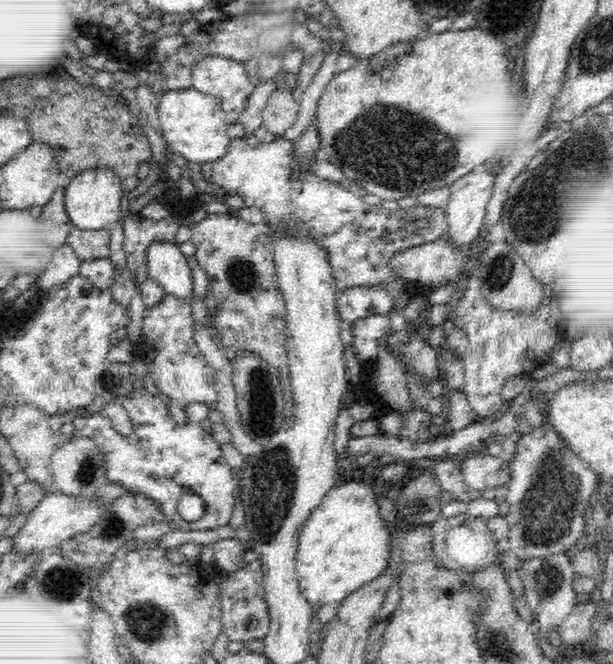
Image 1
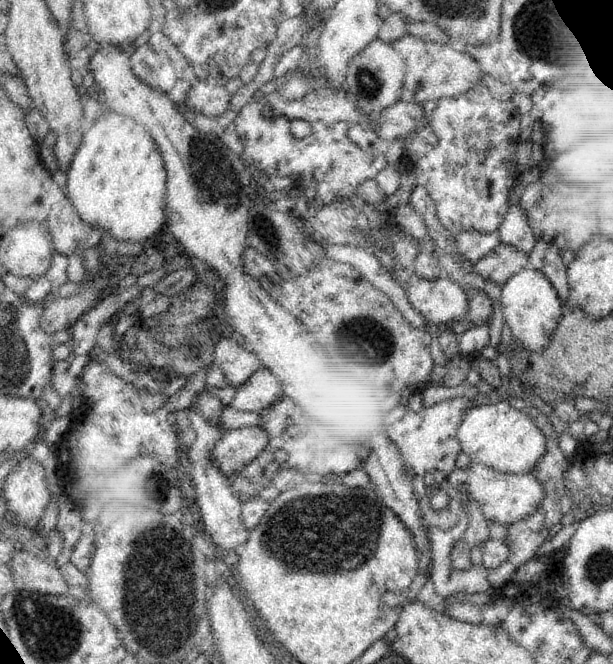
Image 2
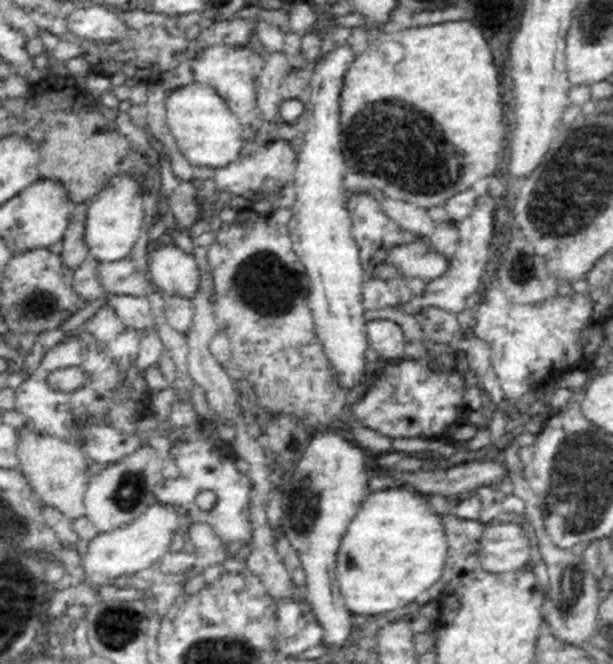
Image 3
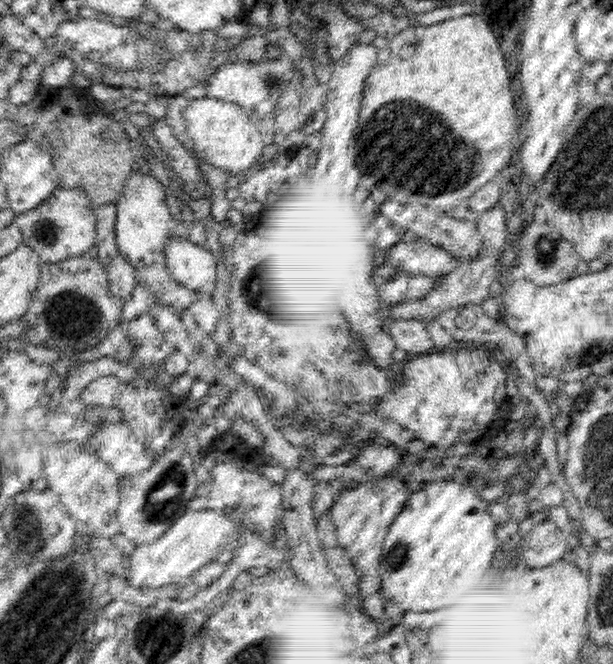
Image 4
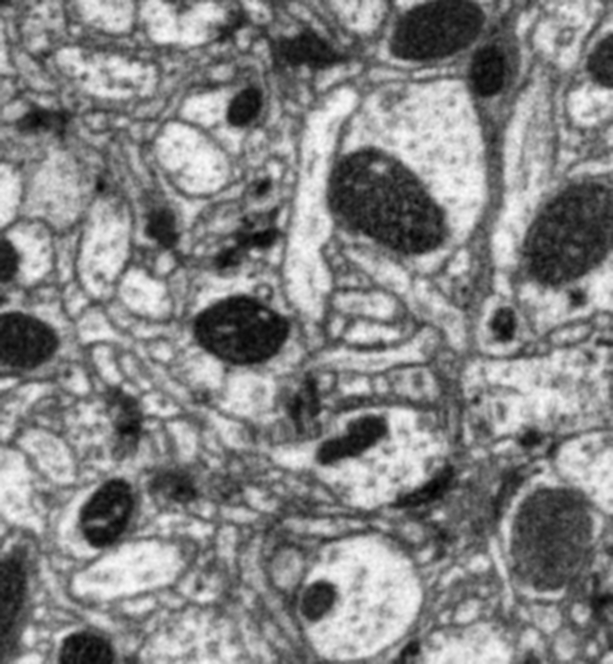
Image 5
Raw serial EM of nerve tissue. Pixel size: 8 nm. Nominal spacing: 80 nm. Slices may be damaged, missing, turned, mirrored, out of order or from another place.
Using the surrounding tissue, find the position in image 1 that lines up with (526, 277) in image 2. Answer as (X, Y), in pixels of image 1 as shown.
(85, 220)

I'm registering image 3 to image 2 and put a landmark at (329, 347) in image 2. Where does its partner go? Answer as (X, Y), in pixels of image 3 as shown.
(300, 300)

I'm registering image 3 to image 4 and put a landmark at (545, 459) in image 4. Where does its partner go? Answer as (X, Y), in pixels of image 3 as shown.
(508, 466)

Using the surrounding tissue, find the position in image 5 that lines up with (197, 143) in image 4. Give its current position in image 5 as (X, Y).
(165, 172)

